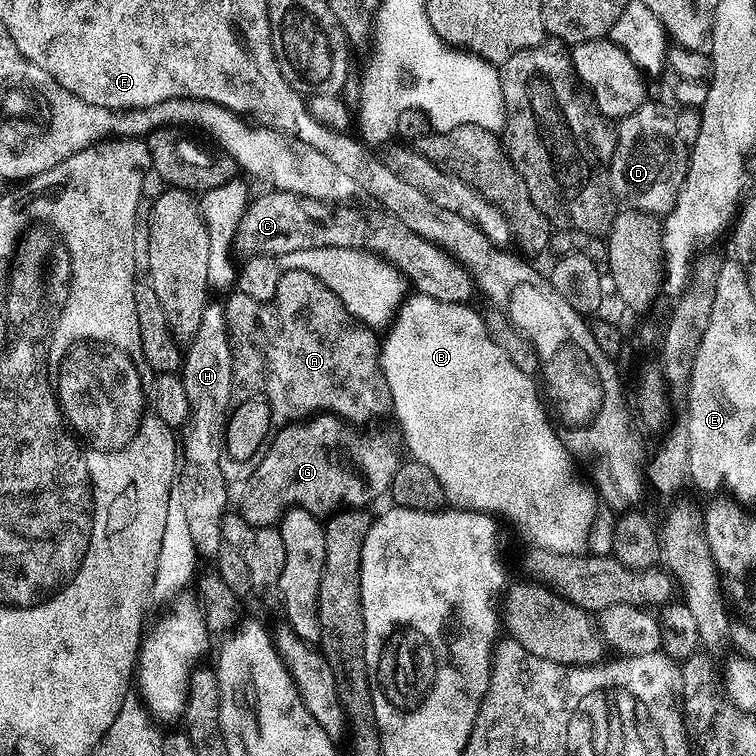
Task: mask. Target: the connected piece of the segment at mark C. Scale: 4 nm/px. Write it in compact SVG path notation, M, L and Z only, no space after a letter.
M265 191L265 196L249 199L248 207L238 222L234 248L249 256L275 256L285 258L293 252L299 254L311 248L338 246L362 248L374 252L393 264L408 281L416 286L421 296L429 296L443 304L463 304L471 301L474 280L451 252L443 252L437 244L414 234L389 212L363 212L360 208L347 208L344 202L315 200L289 192Z

